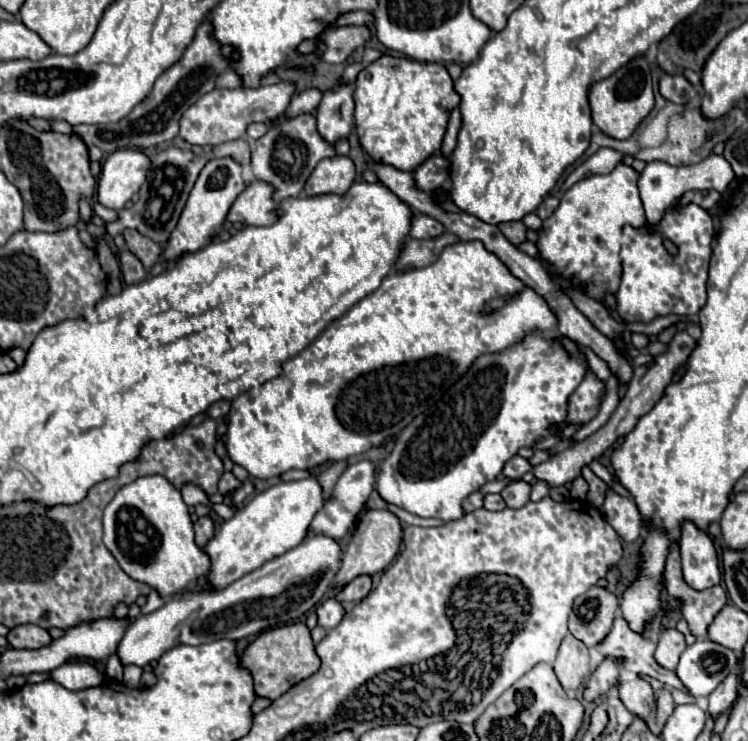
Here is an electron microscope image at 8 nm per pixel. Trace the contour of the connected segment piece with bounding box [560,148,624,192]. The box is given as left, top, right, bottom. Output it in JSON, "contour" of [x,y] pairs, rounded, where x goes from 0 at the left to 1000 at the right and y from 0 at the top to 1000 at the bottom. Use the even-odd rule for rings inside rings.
{"contour":[[[802,200],[797,208],[791,208],[786,216],[781,216],[749,251],[749,259],[757,259],[765,248],[770,248],[778,240],[789,240],[794,235],[816,235],[824,221],[832,216],[834,211],[818,200]]]}

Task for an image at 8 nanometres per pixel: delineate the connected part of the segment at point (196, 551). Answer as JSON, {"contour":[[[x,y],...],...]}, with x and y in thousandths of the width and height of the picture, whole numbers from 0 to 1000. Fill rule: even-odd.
{"contour":[[[187,642],[163,656],[139,688],[139,737],[158,756],[160,767],[179,783],[195,785],[217,804],[249,796],[281,769],[278,750],[259,731],[259,713],[241,661],[219,642]]]}

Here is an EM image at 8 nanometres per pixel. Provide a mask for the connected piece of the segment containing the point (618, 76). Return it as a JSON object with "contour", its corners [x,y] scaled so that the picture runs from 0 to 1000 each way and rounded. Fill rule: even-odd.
{"contour":[[[848,76],[818,103],[794,111],[789,116],[789,146],[791,146],[791,162],[805,178],[829,189],[845,184],[845,178],[858,165],[858,159],[864,159],[866,151],[874,146],[872,103],[864,76]]]}

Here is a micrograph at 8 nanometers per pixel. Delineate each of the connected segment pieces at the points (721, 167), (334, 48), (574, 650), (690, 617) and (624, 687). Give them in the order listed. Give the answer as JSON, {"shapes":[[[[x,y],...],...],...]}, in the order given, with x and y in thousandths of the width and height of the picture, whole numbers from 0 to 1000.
{"shapes":[[[[949,208],[944,216],[939,216],[939,221],[909,224],[909,227],[901,227],[896,221],[888,221],[888,219],[866,219],[864,227],[856,235],[856,243],[853,243],[853,254],[856,254],[856,265],[858,265],[858,273],[861,273],[864,291],[866,291],[866,302],[869,305],[882,302],[888,286],[914,259],[920,259],[920,256],[925,256],[925,259],[928,256],[960,256],[960,259],[968,259],[971,251],[976,248],[976,243],[979,243],[979,224],[965,208]]],[[[460,35],[430,43],[425,54],[430,54],[436,65],[425,78],[441,86],[455,86],[473,70],[476,62],[487,62],[492,51],[495,51],[495,40],[489,35]]],[[[759,856],[749,869],[741,907],[757,934],[770,931],[778,923],[781,912],[789,907],[789,883],[783,869]]],[[[898,737],[890,758],[890,799],[906,812],[909,826],[920,839],[922,856],[930,861],[947,858],[949,839],[973,812],[971,795],[964,789],[933,798],[925,796],[920,788],[912,788],[906,737]]],[[[848,915],[848,918],[840,918],[840,920],[829,920],[826,934],[829,934],[829,945],[834,947],[834,953],[848,966],[864,969],[872,961],[874,931],[861,915]]]]}

